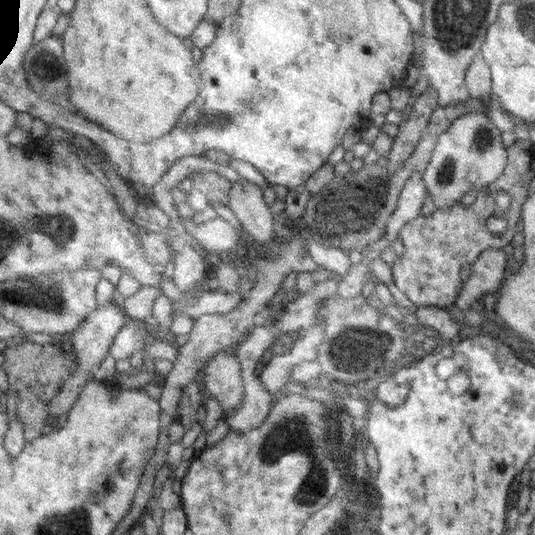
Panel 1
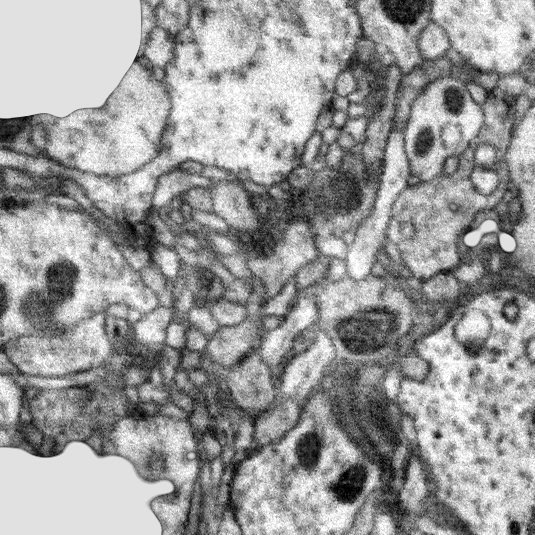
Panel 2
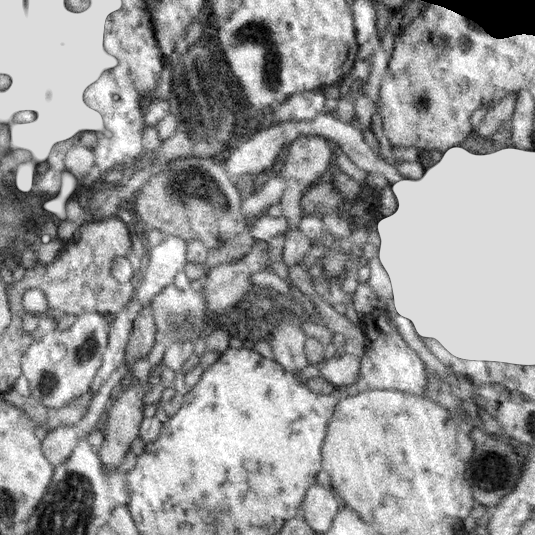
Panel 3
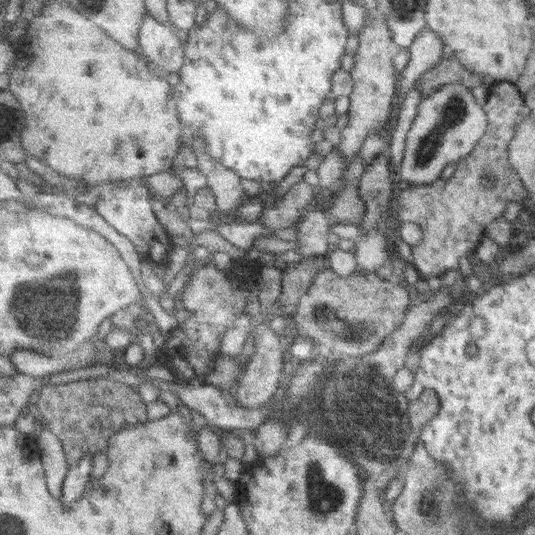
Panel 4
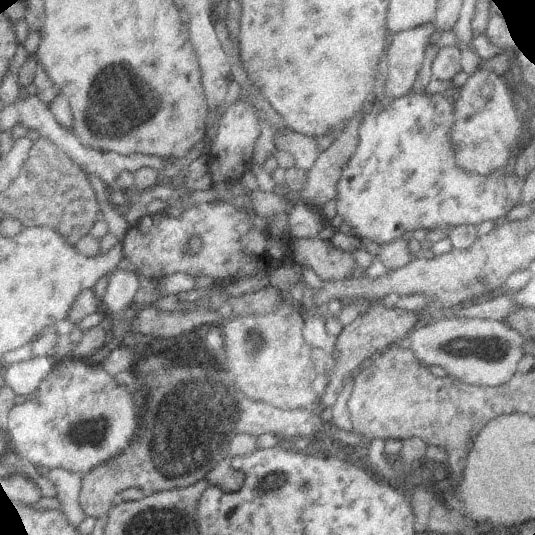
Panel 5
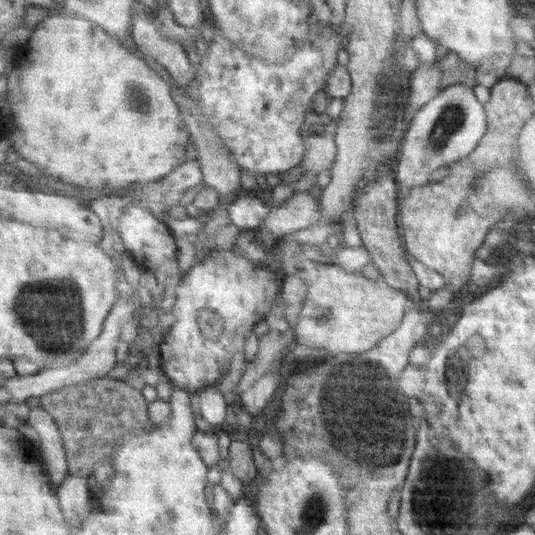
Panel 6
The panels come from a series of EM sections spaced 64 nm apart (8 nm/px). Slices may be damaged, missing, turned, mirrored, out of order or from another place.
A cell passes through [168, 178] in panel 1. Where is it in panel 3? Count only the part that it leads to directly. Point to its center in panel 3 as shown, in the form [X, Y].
[340, 370]

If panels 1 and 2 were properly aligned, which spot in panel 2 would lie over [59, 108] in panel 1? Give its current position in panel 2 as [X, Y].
[31, 154]

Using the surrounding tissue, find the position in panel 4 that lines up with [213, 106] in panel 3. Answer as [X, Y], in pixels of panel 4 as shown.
[359, 412]

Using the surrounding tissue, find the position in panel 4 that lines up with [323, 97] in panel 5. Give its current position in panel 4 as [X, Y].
[149, 133]

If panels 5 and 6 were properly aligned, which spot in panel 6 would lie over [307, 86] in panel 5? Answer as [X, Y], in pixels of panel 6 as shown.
[131, 141]

